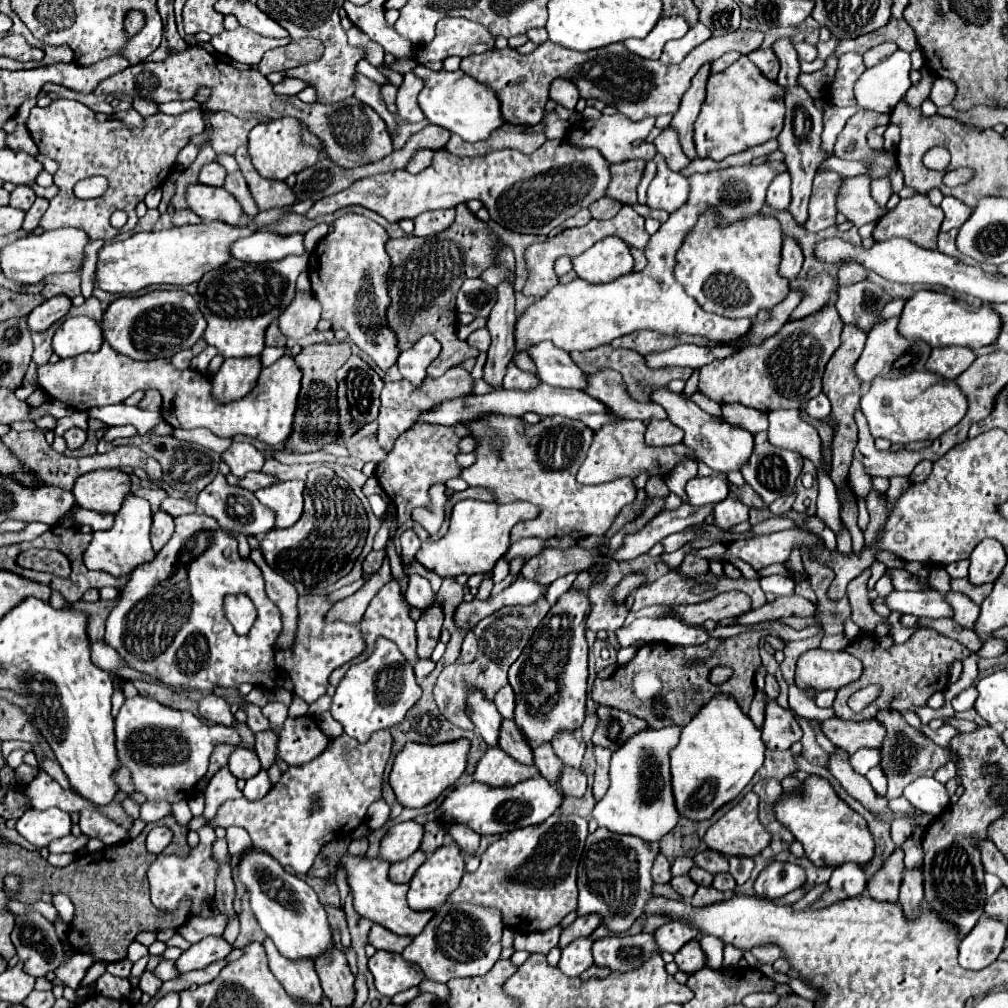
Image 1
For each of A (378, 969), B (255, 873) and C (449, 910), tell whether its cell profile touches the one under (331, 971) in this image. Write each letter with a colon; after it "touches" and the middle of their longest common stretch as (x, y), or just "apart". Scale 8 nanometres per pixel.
A: apart
B: touches (325, 954)
C: apart

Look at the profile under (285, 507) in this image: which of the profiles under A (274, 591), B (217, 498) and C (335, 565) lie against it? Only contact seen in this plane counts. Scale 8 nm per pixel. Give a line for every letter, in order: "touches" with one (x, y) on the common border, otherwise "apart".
A: apart
B: touches (266, 506)
C: touches (302, 509)

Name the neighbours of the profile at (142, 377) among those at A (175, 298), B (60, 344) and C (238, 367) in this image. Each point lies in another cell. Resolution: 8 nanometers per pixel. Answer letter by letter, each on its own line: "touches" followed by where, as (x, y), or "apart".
A: touches (130, 356)
B: touches (84, 352)
C: touches (238, 398)

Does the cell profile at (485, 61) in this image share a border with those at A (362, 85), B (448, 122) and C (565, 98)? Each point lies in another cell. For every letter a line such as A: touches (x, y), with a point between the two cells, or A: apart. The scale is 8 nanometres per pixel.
A: apart
B: touches (490, 89)
C: touches (565, 78)

